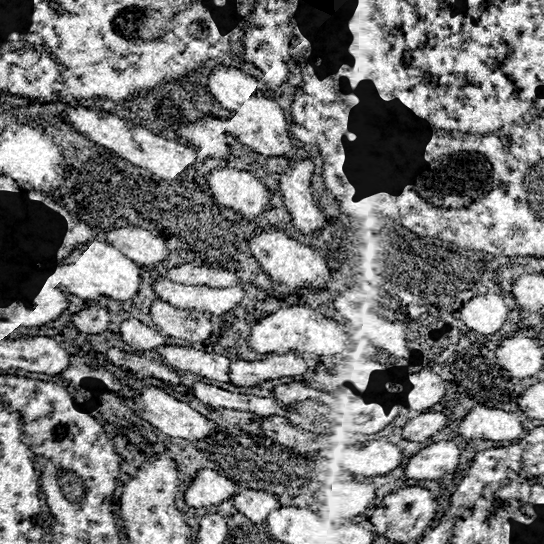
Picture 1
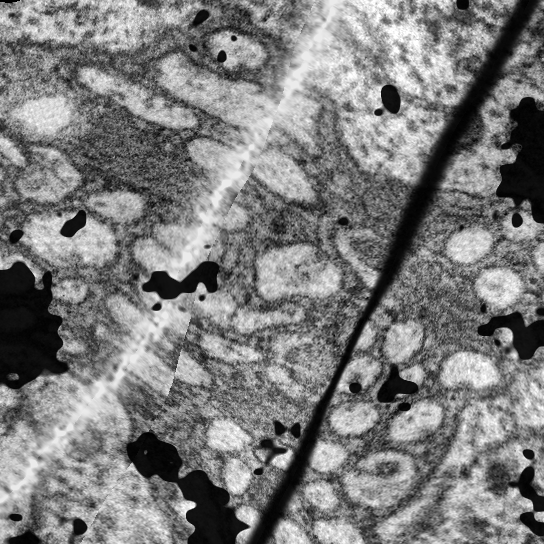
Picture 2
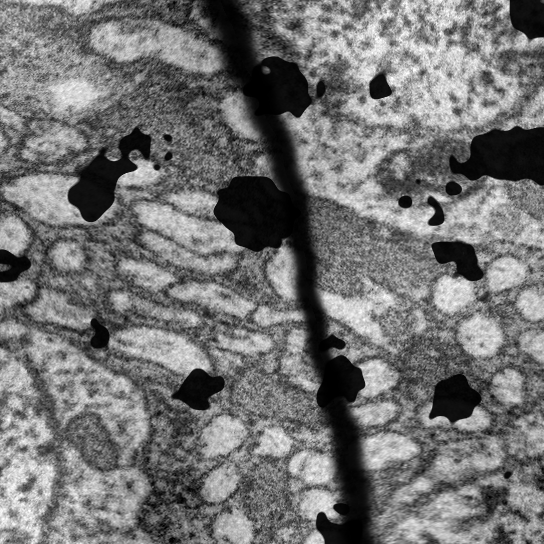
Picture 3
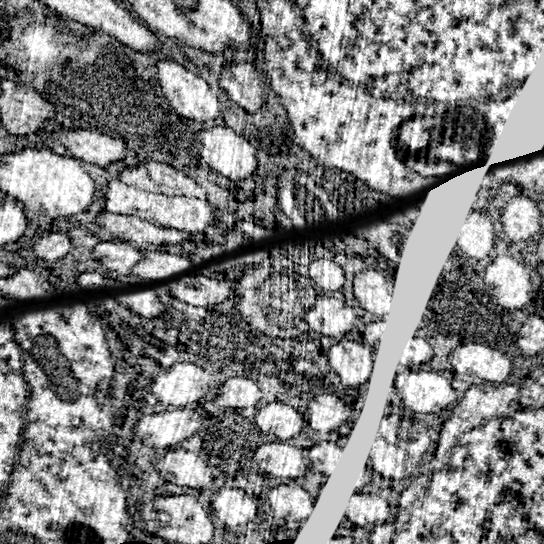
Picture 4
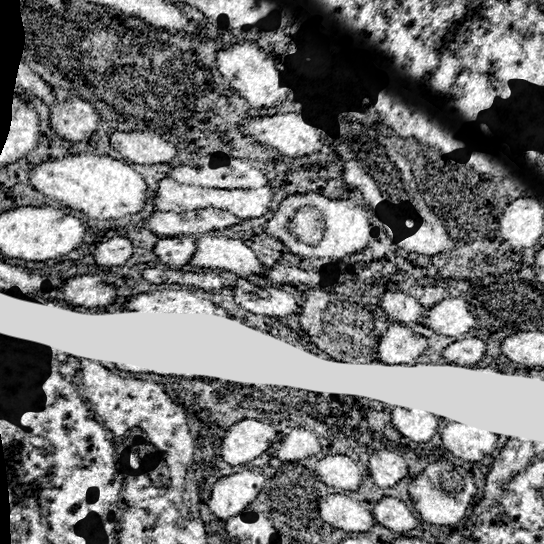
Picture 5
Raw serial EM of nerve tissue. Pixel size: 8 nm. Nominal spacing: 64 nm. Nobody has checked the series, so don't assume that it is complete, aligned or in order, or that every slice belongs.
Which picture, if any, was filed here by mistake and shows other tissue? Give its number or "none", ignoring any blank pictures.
none

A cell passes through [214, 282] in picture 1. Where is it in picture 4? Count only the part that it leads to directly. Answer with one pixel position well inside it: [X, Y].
[157, 178]

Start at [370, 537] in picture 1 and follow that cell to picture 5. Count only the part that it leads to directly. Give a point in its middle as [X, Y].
[392, 514]

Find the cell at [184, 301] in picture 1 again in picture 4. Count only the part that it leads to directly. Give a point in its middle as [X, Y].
[190, 216]

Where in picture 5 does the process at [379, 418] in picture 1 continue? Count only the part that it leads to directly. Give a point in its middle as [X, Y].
[399, 346]

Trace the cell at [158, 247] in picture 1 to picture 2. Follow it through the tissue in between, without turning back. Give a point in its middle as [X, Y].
[122, 206]

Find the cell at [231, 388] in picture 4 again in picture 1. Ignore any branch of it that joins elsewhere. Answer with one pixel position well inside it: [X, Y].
[256, 506]

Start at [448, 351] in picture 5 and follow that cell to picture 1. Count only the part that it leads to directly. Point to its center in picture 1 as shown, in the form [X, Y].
[427, 425]

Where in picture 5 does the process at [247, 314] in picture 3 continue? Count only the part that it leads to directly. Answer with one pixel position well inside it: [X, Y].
[216, 252]

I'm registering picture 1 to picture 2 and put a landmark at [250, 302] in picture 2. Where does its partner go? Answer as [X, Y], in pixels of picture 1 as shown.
[238, 357]

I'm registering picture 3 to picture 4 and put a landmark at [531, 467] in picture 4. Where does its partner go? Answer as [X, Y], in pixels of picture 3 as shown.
[528, 515]

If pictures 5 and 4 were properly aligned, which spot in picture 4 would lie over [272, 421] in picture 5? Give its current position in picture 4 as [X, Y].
[208, 366]

